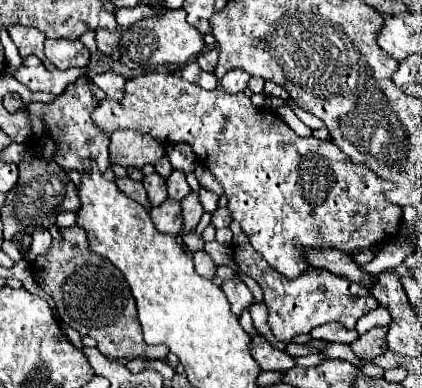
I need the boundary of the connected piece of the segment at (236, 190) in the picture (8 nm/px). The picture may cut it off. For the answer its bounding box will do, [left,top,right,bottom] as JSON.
[91,72,401,278]

